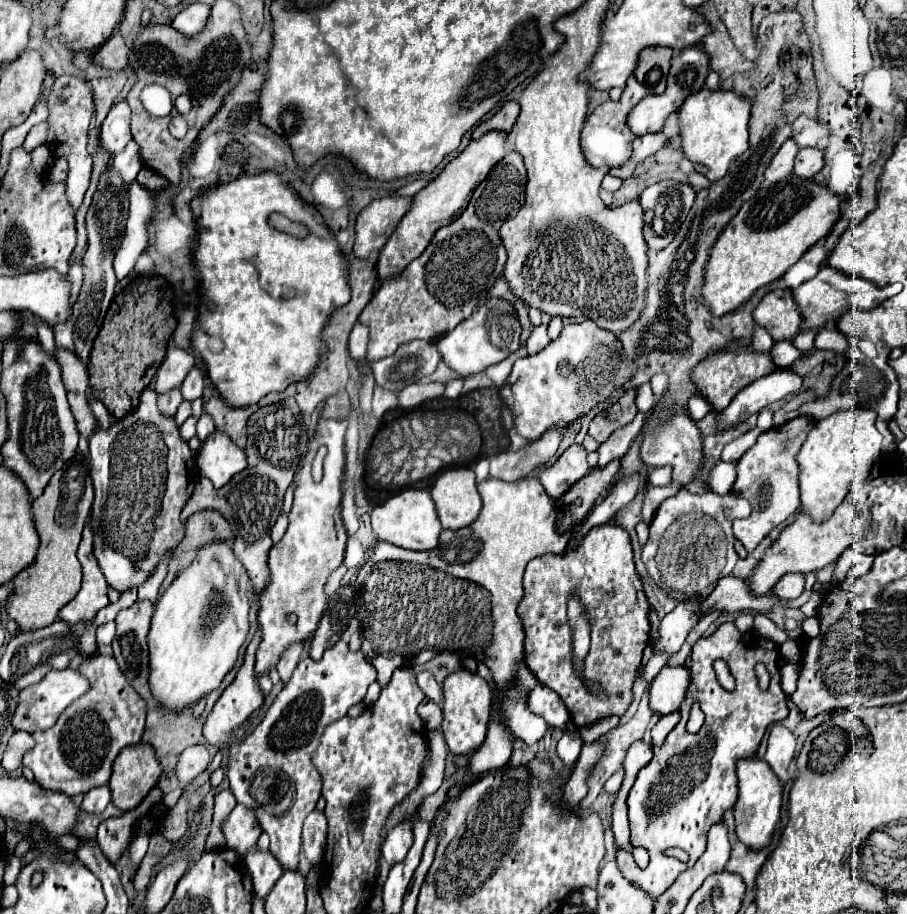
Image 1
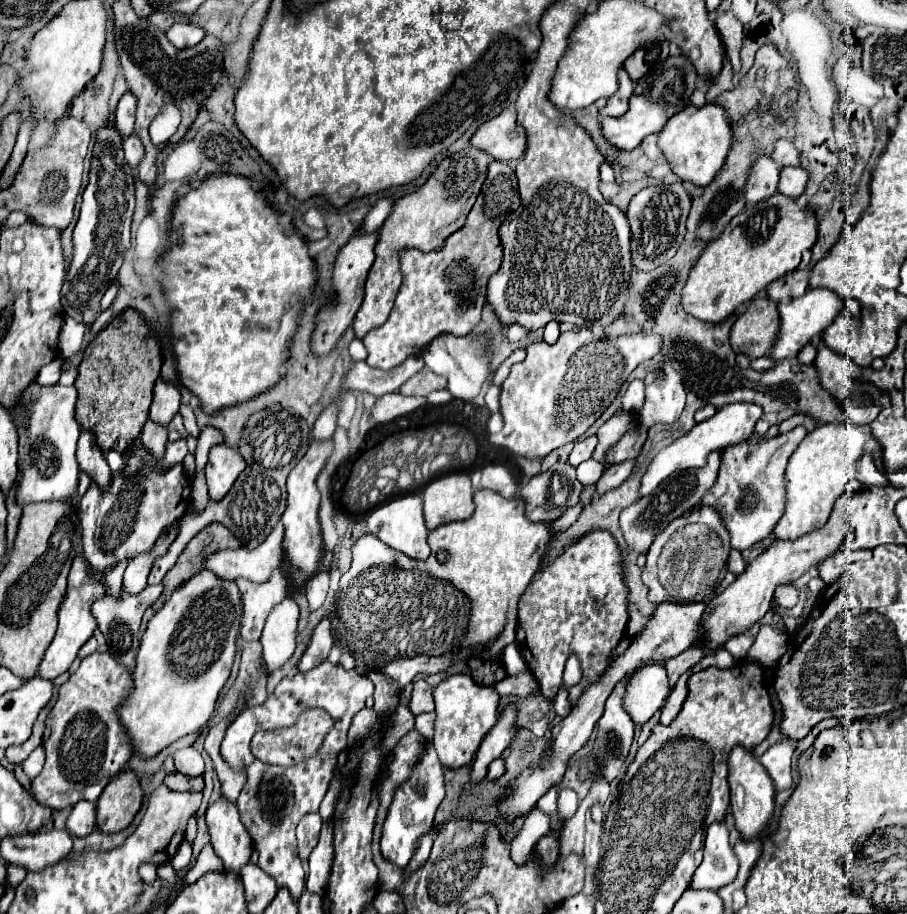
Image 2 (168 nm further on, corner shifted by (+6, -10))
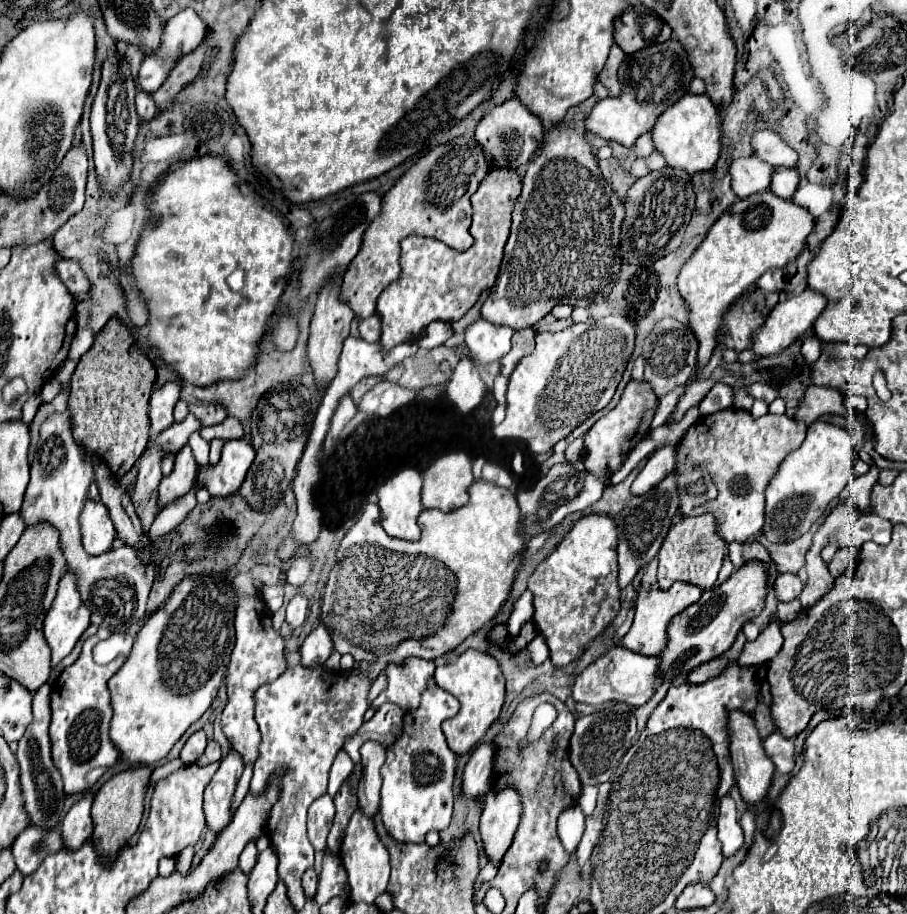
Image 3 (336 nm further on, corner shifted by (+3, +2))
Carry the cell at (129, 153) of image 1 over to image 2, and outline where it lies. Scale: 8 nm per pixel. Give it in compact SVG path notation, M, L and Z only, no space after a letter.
M132 133L132 135L126 137L126 141L124 141L124 155L126 155L126 161L128 161L128 165L132 169L136 169L138 163L142 161L142 157L144 157L144 145L142 145L142 141L140 141L140 137L136 133Z

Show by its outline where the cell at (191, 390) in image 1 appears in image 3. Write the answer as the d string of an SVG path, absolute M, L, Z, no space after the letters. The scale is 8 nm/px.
M189 403L189 411L191 411L195 417L199 417L199 421L201 421L201 427L217 425L217 423L221 423L221 421L227 417L227 413L225 413L221 407L217 407L217 405Z

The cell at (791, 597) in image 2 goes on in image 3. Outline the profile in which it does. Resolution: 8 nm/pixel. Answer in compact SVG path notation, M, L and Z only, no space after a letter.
M781 573L775 579L773 589L775 589L775 595L779 601L793 601L799 597L799 593L803 589L803 581L793 573Z

